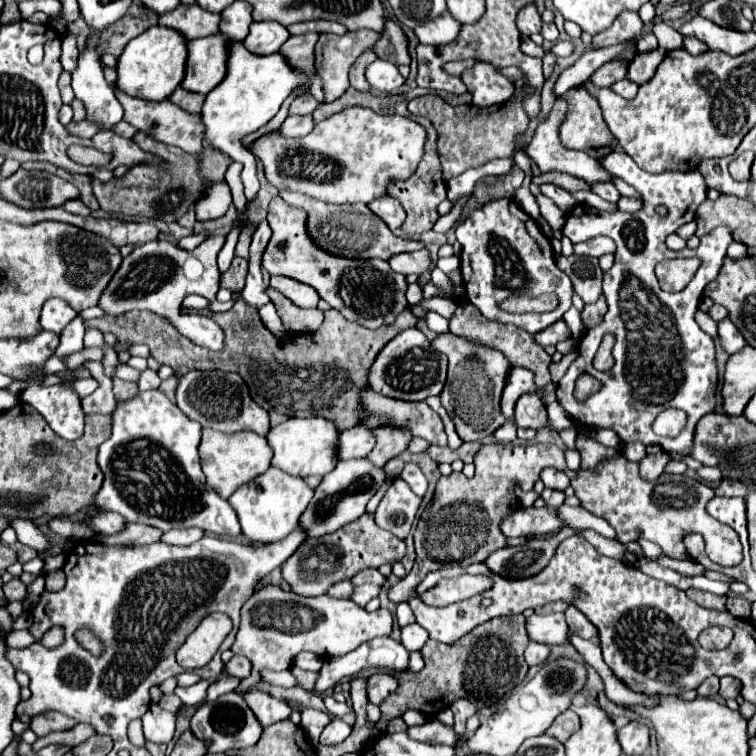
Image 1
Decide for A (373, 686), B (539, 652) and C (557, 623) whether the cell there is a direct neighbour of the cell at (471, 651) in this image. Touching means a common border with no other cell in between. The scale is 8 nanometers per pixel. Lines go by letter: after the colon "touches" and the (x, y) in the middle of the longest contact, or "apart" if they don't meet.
A: touches (394, 690)
B: touches (524, 656)
C: touches (526, 631)

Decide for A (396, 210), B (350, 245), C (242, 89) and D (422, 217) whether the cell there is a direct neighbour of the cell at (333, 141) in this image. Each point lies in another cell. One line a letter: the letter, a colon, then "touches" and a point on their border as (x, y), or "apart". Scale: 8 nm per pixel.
A: touches (376, 199)
B: touches (321, 199)
C: touches (252, 152)
D: touches (420, 158)

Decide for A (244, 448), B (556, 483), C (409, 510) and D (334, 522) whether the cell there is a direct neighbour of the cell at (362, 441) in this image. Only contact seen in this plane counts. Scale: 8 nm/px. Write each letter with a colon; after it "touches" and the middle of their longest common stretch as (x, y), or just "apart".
A: apart
B: apart
C: apart
D: touches (351, 459)

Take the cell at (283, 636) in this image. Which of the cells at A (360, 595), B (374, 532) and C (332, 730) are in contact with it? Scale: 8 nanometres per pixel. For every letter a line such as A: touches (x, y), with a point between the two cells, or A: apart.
A: touches (356, 603)
B: touches (307, 595)
C: apart

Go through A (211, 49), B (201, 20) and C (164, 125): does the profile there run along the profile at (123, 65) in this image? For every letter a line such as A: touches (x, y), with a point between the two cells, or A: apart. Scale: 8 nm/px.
A: touches (185, 62)
B: touches (173, 29)
C: touches (138, 97)

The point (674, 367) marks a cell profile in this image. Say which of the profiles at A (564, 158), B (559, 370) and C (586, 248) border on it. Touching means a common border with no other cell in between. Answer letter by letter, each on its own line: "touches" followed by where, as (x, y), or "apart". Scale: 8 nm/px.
A: touches (605, 168)
B: touches (568, 366)
C: touches (599, 235)

